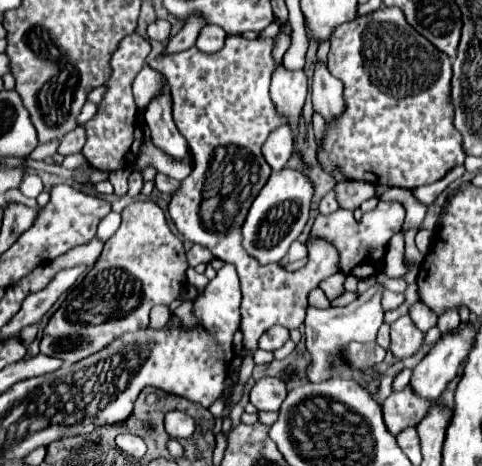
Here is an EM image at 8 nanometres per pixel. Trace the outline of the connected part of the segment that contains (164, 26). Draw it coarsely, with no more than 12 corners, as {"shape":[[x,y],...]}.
{"shape":[[155,20],[147,28],[149,38],[167,42],[171,36],[169,20]]}

